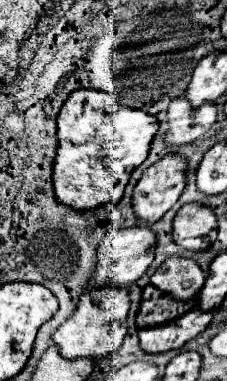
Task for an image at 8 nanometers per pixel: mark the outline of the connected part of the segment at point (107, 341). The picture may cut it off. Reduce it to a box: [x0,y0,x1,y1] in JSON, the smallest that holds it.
[52,285,130,359]

